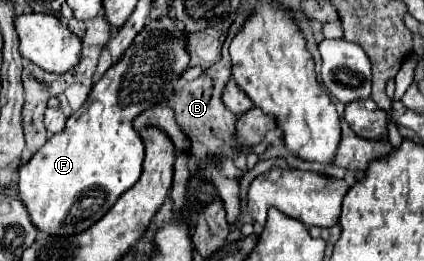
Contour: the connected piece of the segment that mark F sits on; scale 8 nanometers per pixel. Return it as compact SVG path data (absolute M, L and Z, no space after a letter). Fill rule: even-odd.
M161 17L159 21L149 21L149 25L135 37L133 45L125 51L125 57L115 63L91 89L87 103L67 119L63 133L55 133L33 157L19 169L19 199L25 203L27 213L39 233L49 237L73 237L97 223L115 201L137 183L141 177L143 163L143 141L133 129L133 119L151 105L167 103L169 93L173 93L173 83L181 79L181 73L189 65L189 55L185 53L185 33L179 29L175 19Z

